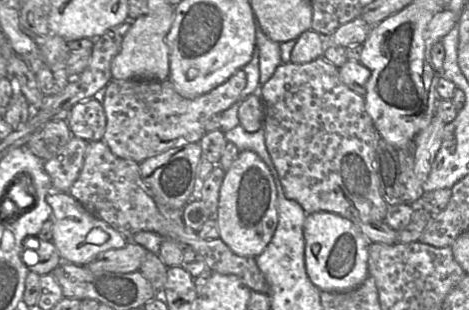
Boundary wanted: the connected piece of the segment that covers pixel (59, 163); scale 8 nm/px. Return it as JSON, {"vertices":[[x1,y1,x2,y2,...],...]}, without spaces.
{"vertices":[[71,136,69,142,53,158,44,161,44,168,54,190,69,191,82,169,88,145,85,139]]}

